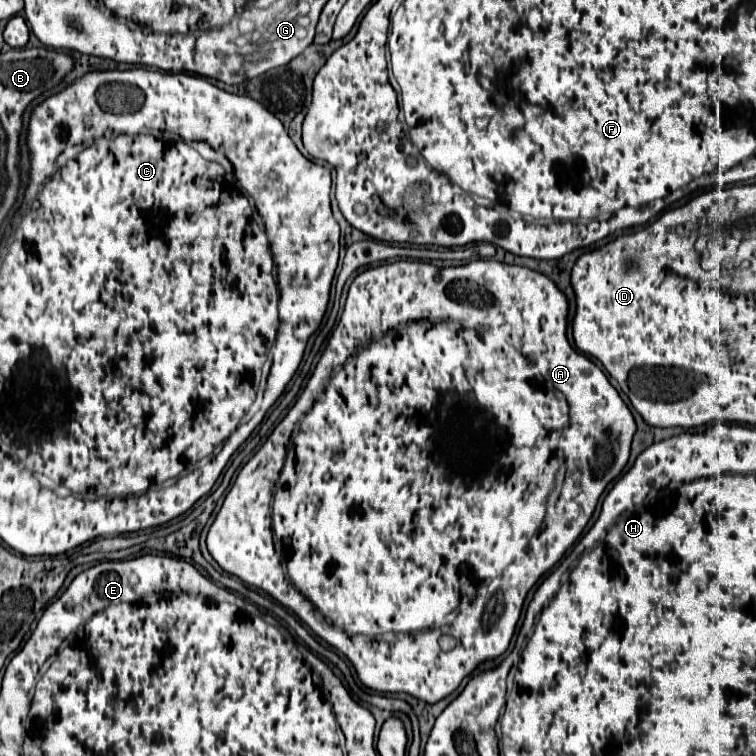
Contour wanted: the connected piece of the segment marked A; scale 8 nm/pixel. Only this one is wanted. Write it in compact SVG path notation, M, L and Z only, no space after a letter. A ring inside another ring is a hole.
M400 259L400 261L384 263L384 265L370 267L370 269L362 271L362 273L358 273L354 277L350 289L348 289L348 299L346 299L342 317L340 317L338 325L334 327L332 337L330 337L330 341L328 341L326 348L322 352L306 387L288 411L288 415L276 425L276 429L266 439L266 443L240 469L232 489L228 491L228 495L226 495L226 499L224 499L216 519L214 519L214 523L210 525L208 535L206 535L206 547L208 547L210 555L222 567L222 571L226 571L230 575L236 575L246 585L262 589L272 599L282 603L286 609L292 609L320 639L324 639L328 645L332 645L334 649L344 653L348 657L348 661L354 665L358 679L368 689L374 689L378 693L408 693L408 695L412 695L412 697L416 697L416 699L420 699L424 703L438 703L440 699L448 697L450 693L454 693L460 687L462 679L468 677L480 663L484 663L488 659L496 659L508 649L510 639L512 639L512 635L516 631L516 623L518 623L520 613L522 613L520 609L524 605L524 599L526 599L528 591L534 587L534 583L548 569L552 569L560 561L560 557L566 553L566 549L580 537L580 533L584 531L588 519L592 517L592 513L594 513L596 505L598 505L600 495L622 473L622 469L626 467L628 457L630 457L630 443L632 443L632 437L634 437L634 431L636 431L634 417L632 417L628 405L618 395L618 391L608 383L608 377L602 373L602 369L596 367L586 355L576 353L570 347L570 343L566 339L566 325L568 325L568 299L566 299L566 295L546 275L542 275L538 271L532 271L528 267L506 265L506 263L500 263L500 261L494 261L494 259L474 259L474 261L468 261L468 263L458 265L458 267L442 267L442 269L438 269L438 267L434 267L432 263L426 263L426 261ZM236 515L238 515L238 547L236 547L236 533L234 533L234 541L232 541L232 517L236 521ZM440 635L452 635L456 639L456 649L452 649L448 653L442 651L440 645L438 645Z

